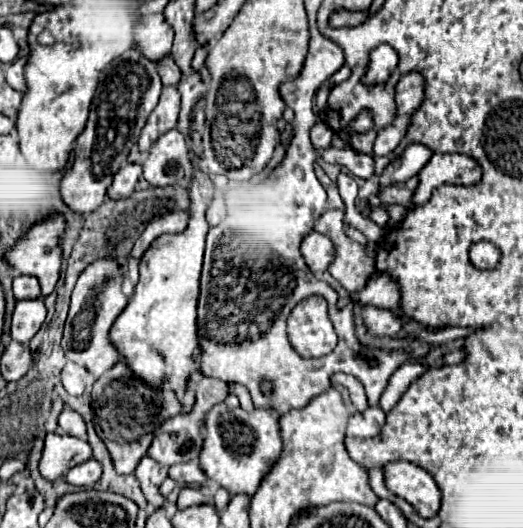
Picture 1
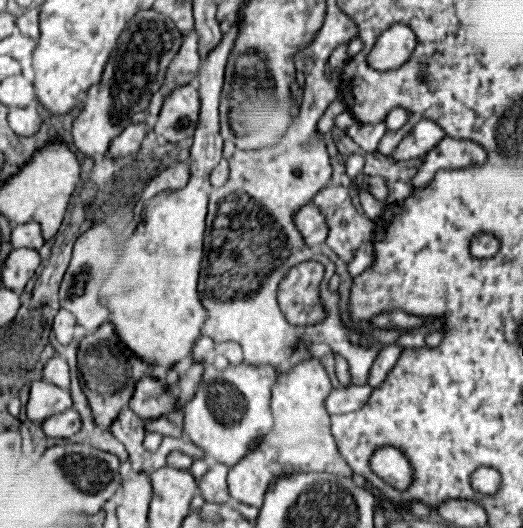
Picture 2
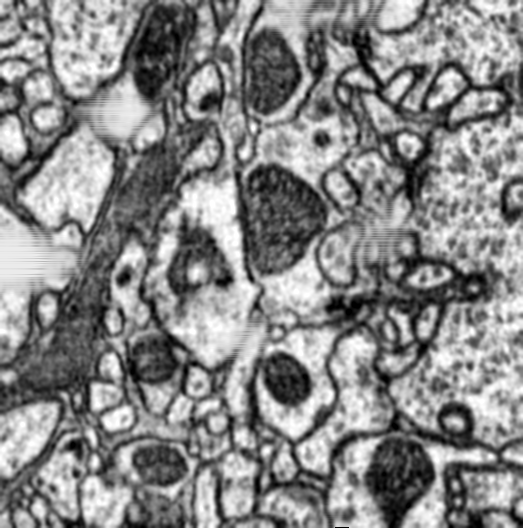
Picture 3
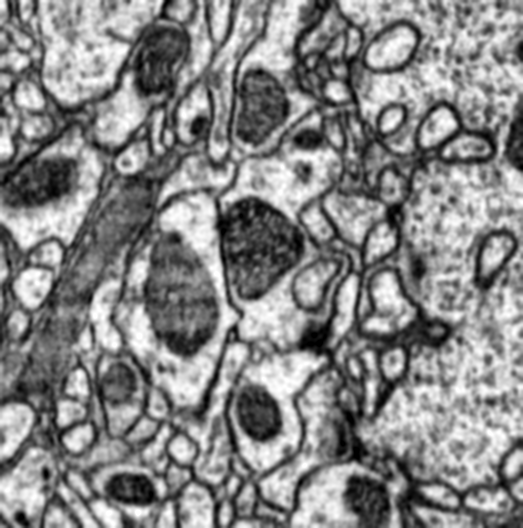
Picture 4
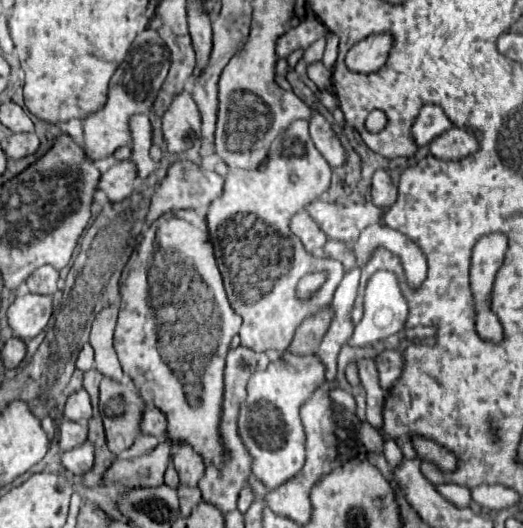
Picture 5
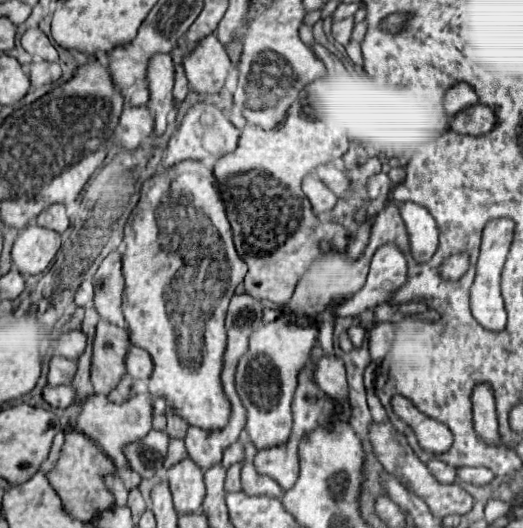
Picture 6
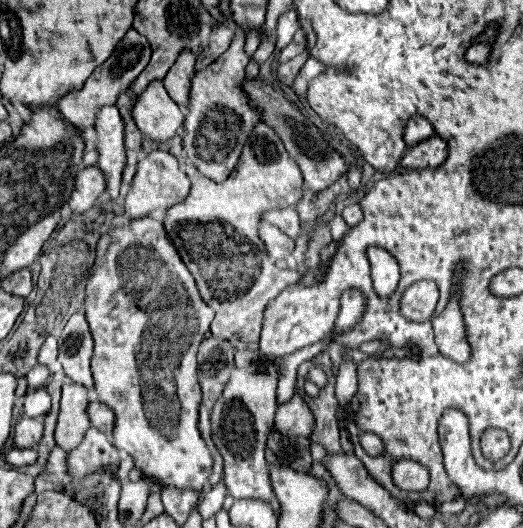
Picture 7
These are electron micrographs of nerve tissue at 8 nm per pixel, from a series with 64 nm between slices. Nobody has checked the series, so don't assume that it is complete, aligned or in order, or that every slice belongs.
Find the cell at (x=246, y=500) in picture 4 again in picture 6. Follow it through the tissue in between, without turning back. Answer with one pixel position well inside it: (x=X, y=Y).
(x=233, y=475)

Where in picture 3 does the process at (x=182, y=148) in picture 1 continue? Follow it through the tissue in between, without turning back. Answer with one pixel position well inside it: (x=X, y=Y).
(x=203, y=94)

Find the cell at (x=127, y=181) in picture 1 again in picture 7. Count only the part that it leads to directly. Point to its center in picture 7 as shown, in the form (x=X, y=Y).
(x=90, y=183)

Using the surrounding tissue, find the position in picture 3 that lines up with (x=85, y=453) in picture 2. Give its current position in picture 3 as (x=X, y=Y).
(x=150, y=443)

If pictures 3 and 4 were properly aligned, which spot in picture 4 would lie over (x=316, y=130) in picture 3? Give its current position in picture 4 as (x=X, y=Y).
(x=303, y=163)

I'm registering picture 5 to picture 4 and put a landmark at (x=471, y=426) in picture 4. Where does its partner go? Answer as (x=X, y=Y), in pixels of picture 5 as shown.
(x=478, y=423)

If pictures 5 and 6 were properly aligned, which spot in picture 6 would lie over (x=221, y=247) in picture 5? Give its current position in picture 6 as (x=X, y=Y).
(x=234, y=200)

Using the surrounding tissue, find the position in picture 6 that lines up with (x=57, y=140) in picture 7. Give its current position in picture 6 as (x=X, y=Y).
(x=103, y=82)

